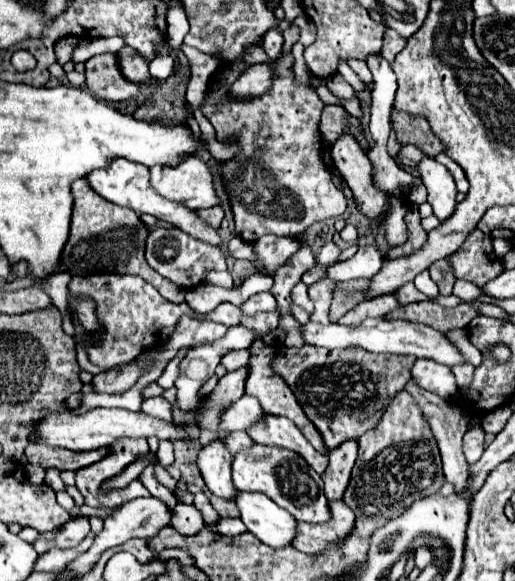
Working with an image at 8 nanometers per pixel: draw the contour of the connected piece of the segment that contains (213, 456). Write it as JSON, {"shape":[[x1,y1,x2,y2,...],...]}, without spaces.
{"shape":[[216,440,208,446,202,446,198,454,198,466,202,472,202,478,208,486,208,490,214,496,220,496,224,500,234,500,238,490,232,484,232,454,228,448]]}

